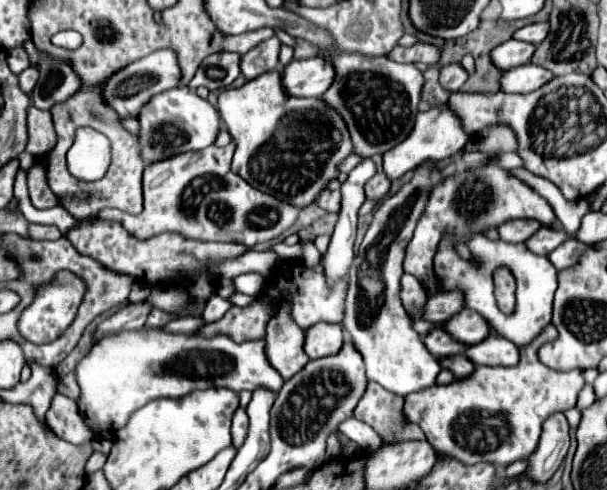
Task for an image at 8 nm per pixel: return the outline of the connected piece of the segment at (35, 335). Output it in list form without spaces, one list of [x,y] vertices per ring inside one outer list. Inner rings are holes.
[[[68,270],[56,272],[56,276],[50,282],[40,284],[36,288],[36,296],[34,296],[32,304],[28,304],[26,310],[20,314],[18,332],[22,334],[22,338],[26,338],[28,342],[34,342],[34,344],[44,344],[44,342],[56,340],[74,320],[84,292],[86,292],[86,286],[78,276],[74,276]]]

